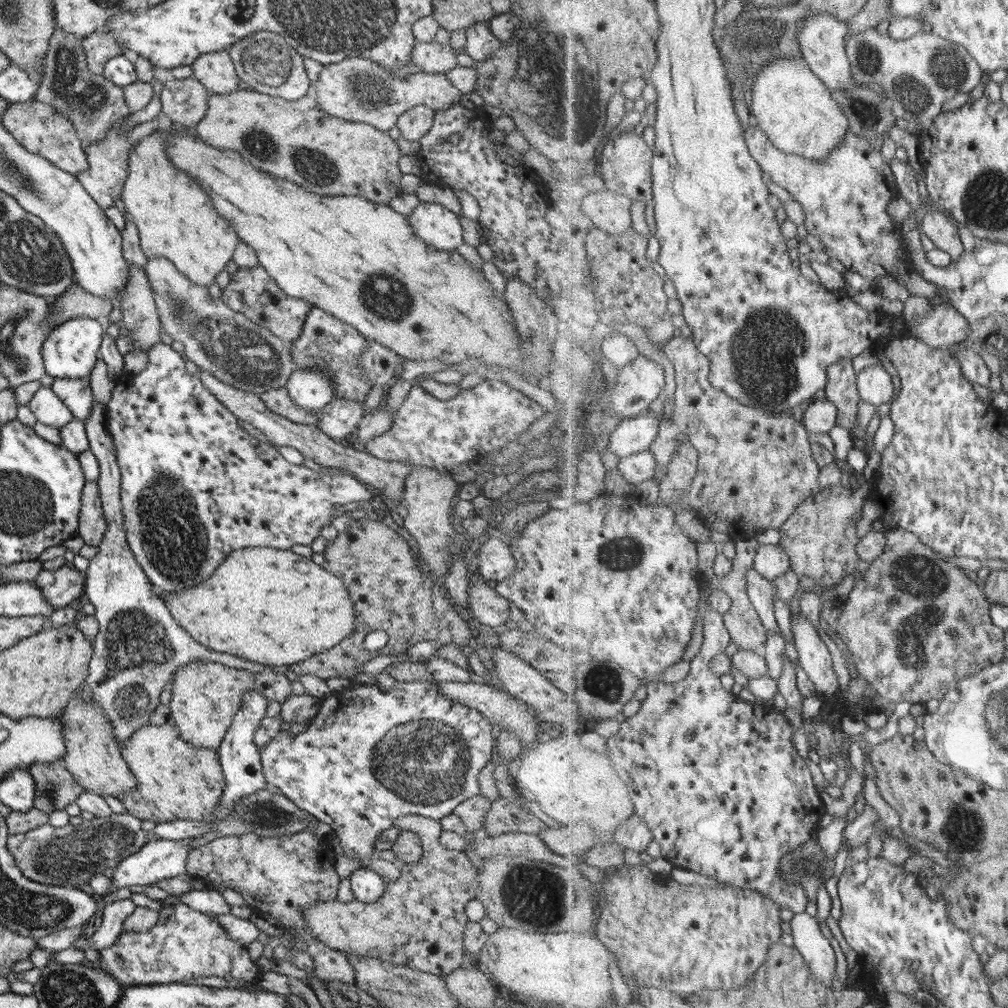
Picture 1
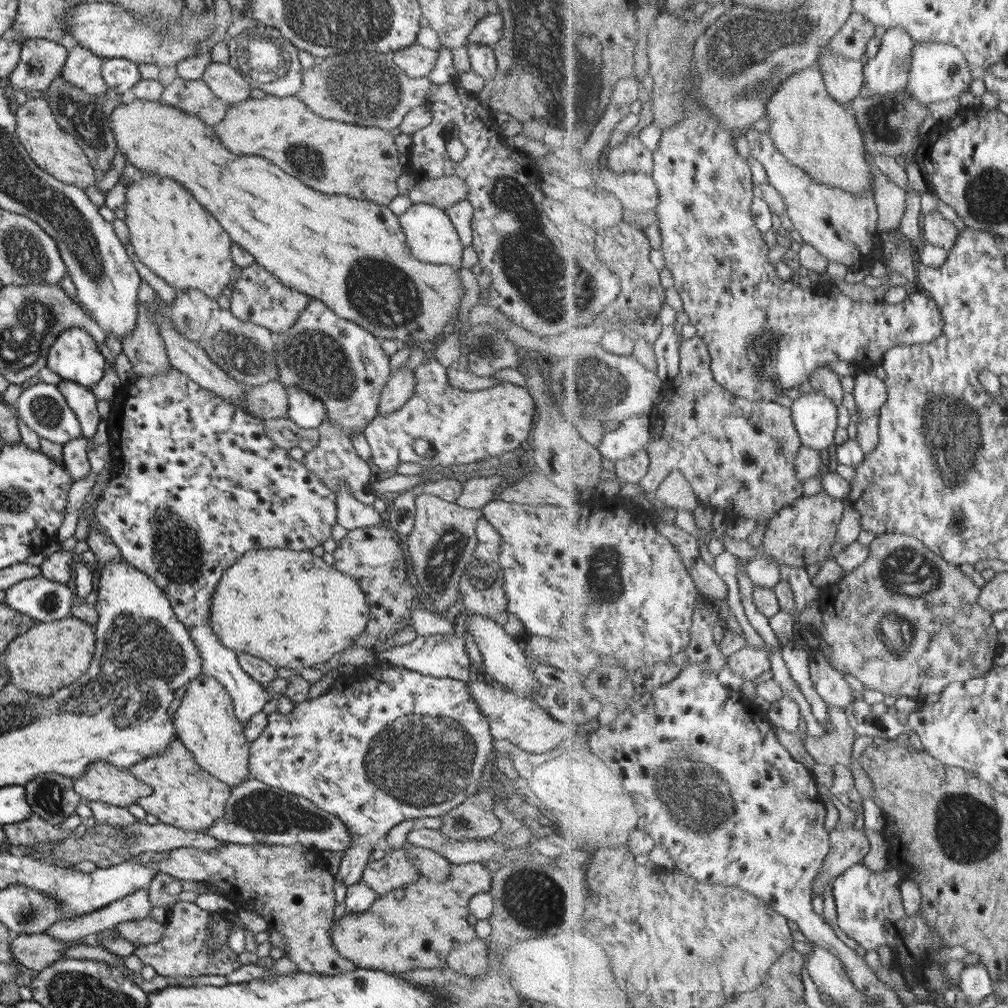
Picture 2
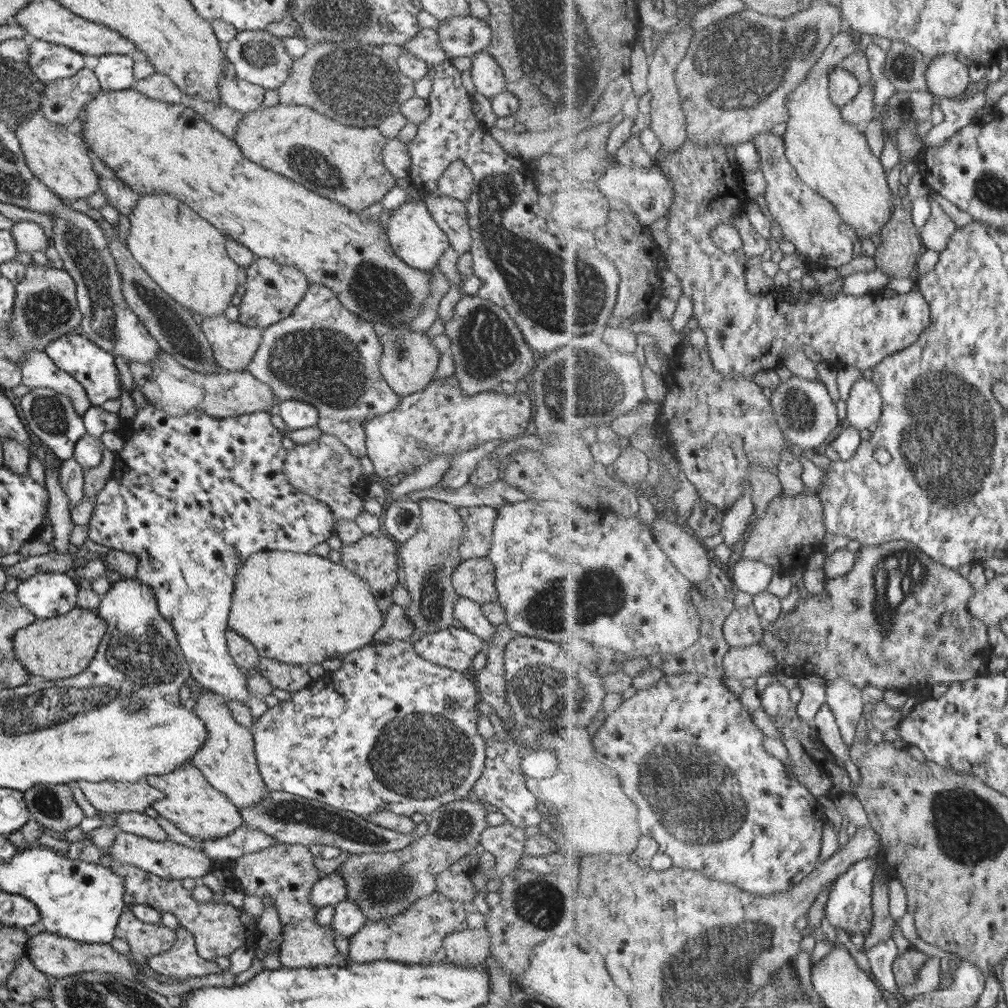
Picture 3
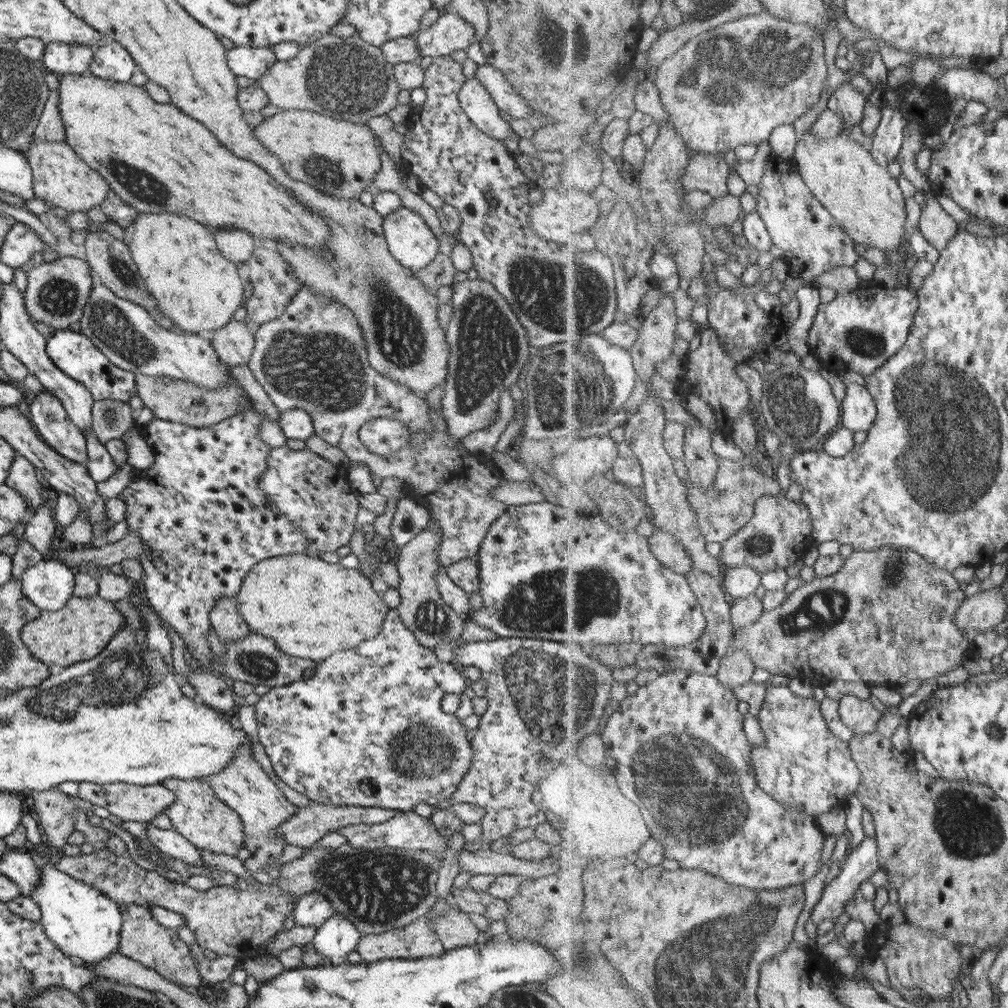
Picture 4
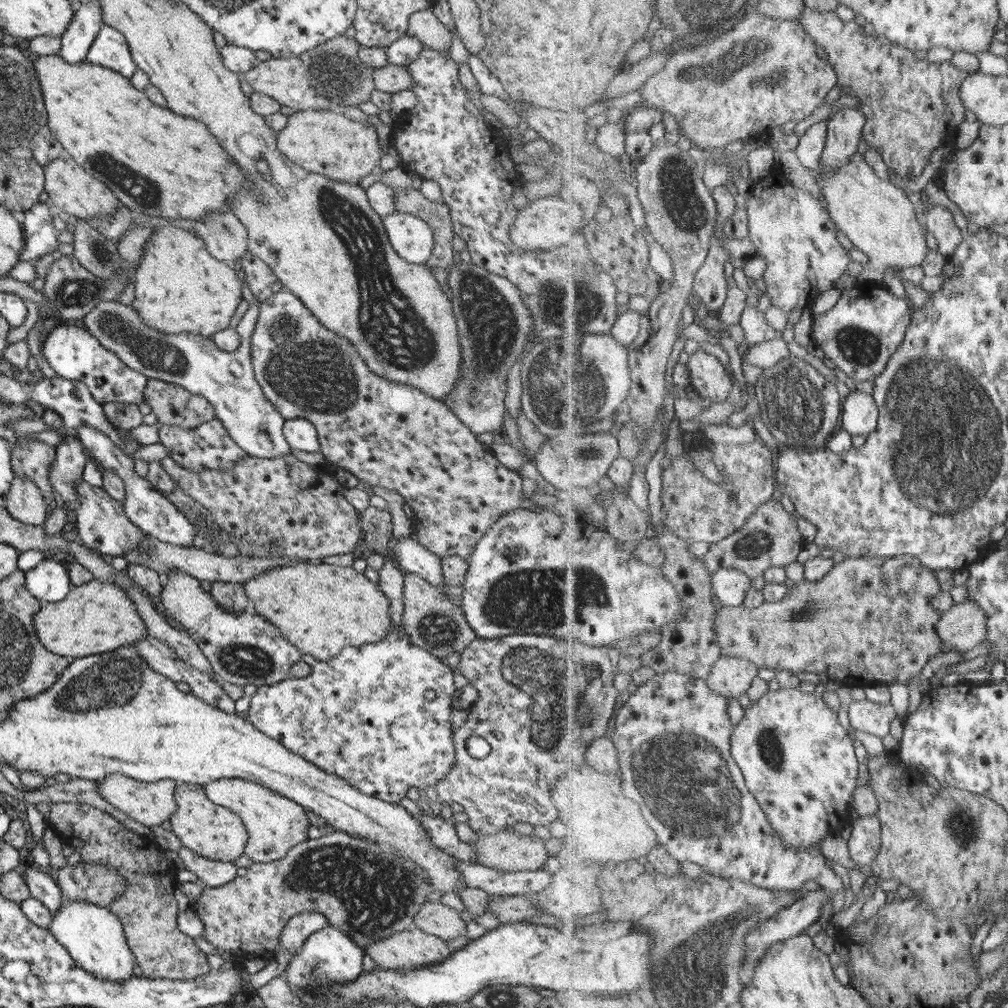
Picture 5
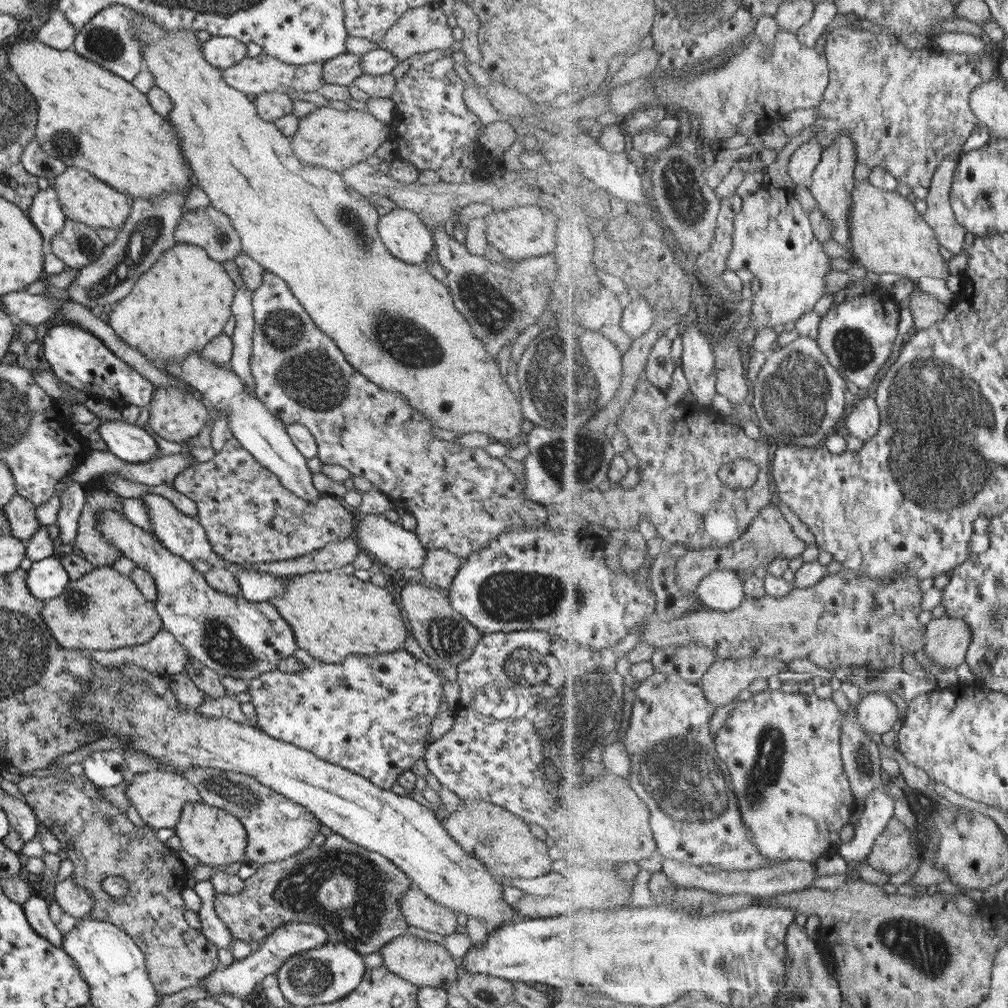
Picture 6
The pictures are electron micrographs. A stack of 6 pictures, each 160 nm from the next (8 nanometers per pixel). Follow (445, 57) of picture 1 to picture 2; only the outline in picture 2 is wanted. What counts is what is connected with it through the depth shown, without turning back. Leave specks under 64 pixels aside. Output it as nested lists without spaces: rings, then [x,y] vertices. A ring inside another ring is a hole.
[[[414,43],[389,56],[390,60],[393,60],[394,66],[405,72],[409,78],[421,78],[426,77],[435,66],[438,52],[427,50],[418,43]]]

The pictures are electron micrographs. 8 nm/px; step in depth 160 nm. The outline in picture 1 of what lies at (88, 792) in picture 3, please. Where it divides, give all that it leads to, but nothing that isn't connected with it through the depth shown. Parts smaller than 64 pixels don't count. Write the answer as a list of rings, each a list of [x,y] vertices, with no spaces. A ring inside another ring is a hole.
[[[73,692],[59,719],[64,724],[62,736],[65,752],[61,761],[83,791],[115,797],[117,793],[130,791],[136,785],[135,777],[129,772],[112,738],[112,724],[97,703],[84,701],[79,693]]]

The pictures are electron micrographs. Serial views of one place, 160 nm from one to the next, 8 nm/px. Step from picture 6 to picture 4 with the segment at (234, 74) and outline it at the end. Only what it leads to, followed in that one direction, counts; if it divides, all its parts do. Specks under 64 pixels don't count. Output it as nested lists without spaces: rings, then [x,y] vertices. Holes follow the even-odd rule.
[[[323,35],[319,40],[299,50],[289,61],[275,61],[256,84],[267,95],[268,103],[278,110],[307,109],[335,120],[361,124],[365,124],[371,116],[389,112],[396,105],[397,93],[400,91],[400,86],[392,75],[392,64],[383,60],[377,47],[363,42],[357,35]]]

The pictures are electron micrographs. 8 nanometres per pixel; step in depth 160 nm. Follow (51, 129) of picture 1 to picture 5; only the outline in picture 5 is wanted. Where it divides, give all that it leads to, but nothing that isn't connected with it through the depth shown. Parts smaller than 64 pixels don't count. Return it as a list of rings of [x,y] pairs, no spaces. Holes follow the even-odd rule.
[[[69,155],[54,158],[44,164],[44,191],[48,194],[49,204],[54,204],[65,214],[87,220],[89,217],[103,218],[117,208],[119,201],[114,194],[100,181],[97,181],[82,166],[79,166]]]

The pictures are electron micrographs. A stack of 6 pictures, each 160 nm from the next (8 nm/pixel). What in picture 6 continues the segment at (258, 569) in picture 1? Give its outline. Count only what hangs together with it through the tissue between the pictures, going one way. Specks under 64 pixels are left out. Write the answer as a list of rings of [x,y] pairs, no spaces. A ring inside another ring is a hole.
[[[340,570],[290,575],[286,578],[283,592],[270,598],[268,602],[289,625],[297,648],[325,664],[337,664],[350,654],[376,655],[403,649],[407,630],[393,596],[385,587],[375,586],[370,581],[357,579],[354,575],[344,574]]]

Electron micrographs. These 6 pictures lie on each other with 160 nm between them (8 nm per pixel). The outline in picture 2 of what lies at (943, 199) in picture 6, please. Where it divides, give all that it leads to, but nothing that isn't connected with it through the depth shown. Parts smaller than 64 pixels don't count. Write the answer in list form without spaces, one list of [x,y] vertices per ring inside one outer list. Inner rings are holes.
[[[933,211],[922,216],[921,225],[925,243],[950,250],[956,247],[958,238],[960,238],[959,230],[941,215],[941,211]]]

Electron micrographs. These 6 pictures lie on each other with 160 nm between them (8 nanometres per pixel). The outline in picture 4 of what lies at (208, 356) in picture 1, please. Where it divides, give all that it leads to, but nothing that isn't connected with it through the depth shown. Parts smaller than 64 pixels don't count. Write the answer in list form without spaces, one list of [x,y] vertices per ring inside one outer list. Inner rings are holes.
[[[230,320],[212,333],[213,350],[219,360],[232,368],[246,364],[254,347],[254,334],[243,321]]]

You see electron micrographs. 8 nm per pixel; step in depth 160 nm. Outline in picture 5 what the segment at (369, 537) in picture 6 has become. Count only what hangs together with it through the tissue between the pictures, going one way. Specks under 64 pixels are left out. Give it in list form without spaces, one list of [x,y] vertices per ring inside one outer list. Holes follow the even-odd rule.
[[[413,536],[397,540],[393,556],[402,573],[416,574],[436,588],[446,585],[441,574],[440,558],[416,542]]]

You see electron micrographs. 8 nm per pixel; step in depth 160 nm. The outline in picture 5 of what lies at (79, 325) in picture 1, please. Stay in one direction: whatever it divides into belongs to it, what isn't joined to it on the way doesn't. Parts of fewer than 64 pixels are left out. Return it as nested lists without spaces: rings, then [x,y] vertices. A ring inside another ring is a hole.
[[[74,325],[49,326],[42,338],[41,352],[47,364],[55,371],[57,376],[65,380],[77,380],[88,390],[90,396],[97,403],[126,403],[141,404],[144,402],[143,388],[147,377],[127,368],[112,352],[103,348],[85,329]]]

